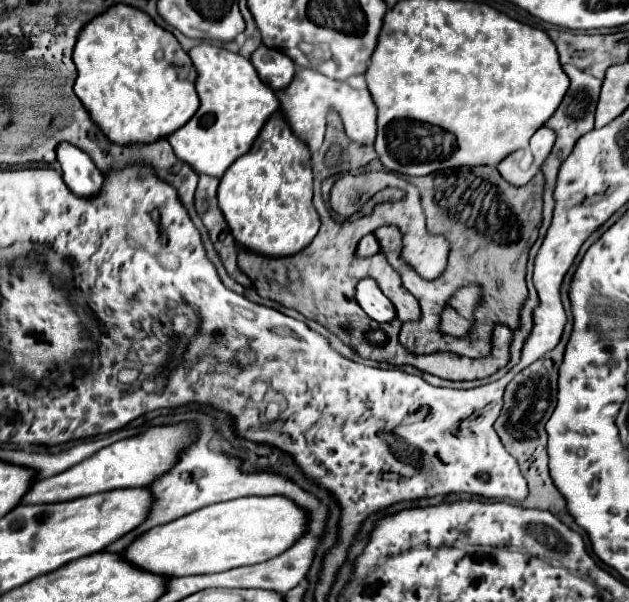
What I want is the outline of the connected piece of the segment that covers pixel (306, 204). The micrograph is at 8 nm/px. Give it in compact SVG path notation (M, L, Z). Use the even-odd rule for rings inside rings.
M282 112L276 114L276 118L268 122L268 126L264 126L260 138L256 140L256 146L252 146L252 150L244 154L244 158L238 158L234 166L228 168L228 174L224 174L218 186L218 202L238 246L270 258L288 258L292 254L300 254L318 234L320 218L312 204L312 194L308 146L292 134Z

